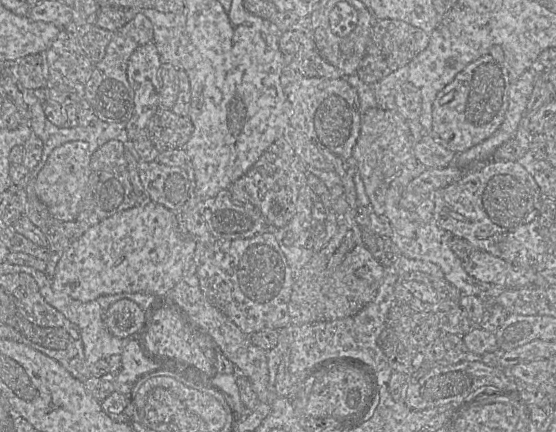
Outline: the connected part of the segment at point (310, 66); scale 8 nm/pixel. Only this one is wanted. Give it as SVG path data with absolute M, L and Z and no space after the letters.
M310 17L299 18L281 33L279 49L284 67L298 71L304 77L339 79L343 73L320 55L314 39Z

